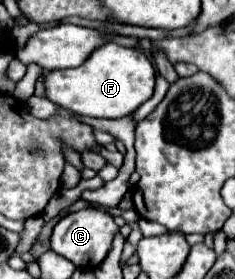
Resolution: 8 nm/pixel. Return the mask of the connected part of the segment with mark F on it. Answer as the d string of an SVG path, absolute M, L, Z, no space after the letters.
M105 43L85 59L81 67L49 71L43 75L45 97L77 115L119 119L131 115L141 103L153 95L155 69L139 49L127 49L117 43Z

